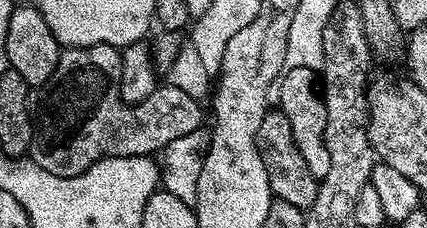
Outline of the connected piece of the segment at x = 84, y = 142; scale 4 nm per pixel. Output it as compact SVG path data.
M163 84L144 102L132 105L129 110L131 115L127 118L128 109L117 104L116 95L108 92L100 99L98 106L83 118L79 135L69 139L60 148L56 158L40 157L38 164L41 169L52 171L55 178L72 178L81 176L95 162L106 158L145 158L158 155L179 136L189 136L191 132L200 130L204 123L203 110L199 106L202 105L181 92L181 88Z

